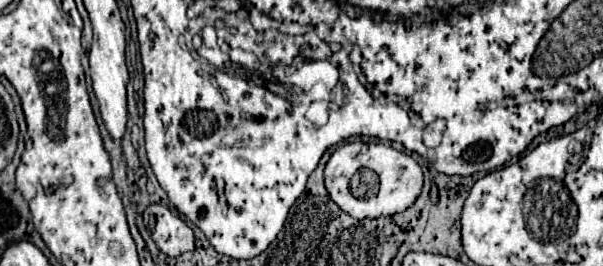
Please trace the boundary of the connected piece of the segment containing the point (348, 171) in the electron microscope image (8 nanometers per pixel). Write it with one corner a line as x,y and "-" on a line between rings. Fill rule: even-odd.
355,140
355,142
345,142
331,154
331,158
325,166
325,186
327,186
331,200
343,212
351,214
353,218
359,218
359,220
361,218
381,218
381,216
391,216
395,212
401,212
415,202
415,198
419,196
421,186
423,186
423,172
421,172
421,166
409,154
399,152
389,144
-
359,168
369,168
369,170
377,172
379,182
381,182
377,196
373,196
369,200
359,200
359,198
351,196
351,192
349,192
349,180

